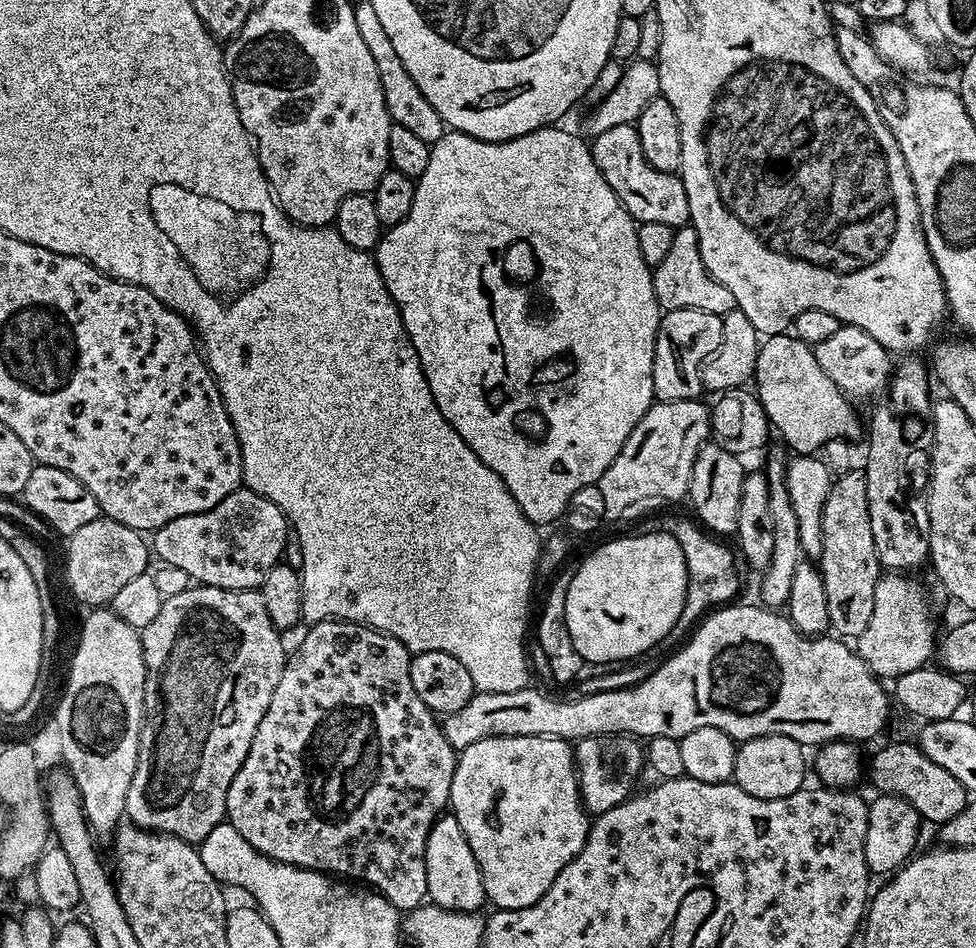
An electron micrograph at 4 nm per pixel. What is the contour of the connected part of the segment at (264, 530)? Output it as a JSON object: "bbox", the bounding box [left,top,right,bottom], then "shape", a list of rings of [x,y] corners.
{"bbox":[150,486,290,592],"shape":[[[241,486],[231,492],[216,508],[211,508],[202,514],[190,514],[182,518],[174,518],[174,522],[166,522],[166,526],[156,529],[150,536],[150,548],[164,564],[177,568],[189,576],[189,581],[197,585],[209,584],[215,588],[229,588],[239,592],[259,589],[266,582],[266,574],[274,570],[276,564],[281,563],[286,536],[290,529],[284,512],[274,506],[265,496],[260,496],[255,490]]]}

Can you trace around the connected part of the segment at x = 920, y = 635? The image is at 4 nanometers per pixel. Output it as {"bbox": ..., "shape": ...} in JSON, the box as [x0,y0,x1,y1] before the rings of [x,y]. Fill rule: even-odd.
{"bbox":[854,572,936,680],"shape":[[[893,572],[881,575],[874,588],[873,613],[870,614],[869,625],[854,642],[856,651],[880,680],[895,680],[911,670],[925,667],[936,648],[936,633],[924,594],[908,578]]]}

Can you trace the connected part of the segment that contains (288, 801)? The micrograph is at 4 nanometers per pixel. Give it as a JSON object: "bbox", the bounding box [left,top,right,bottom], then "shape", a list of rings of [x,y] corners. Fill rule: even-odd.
{"bbox":[226,620,458,912],"shape":[[[323,620],[307,630],[309,632],[301,638],[300,645],[293,652],[291,649],[290,655],[285,659],[282,678],[278,678],[278,686],[274,689],[274,698],[270,698],[270,706],[266,706],[262,722],[258,722],[254,742],[250,742],[250,754],[246,754],[246,762],[242,762],[238,774],[234,774],[234,782],[230,782],[226,798],[227,823],[232,824],[234,830],[238,830],[238,834],[242,834],[246,842],[250,842],[250,846],[257,848],[277,864],[293,864],[299,868],[323,872],[333,878],[359,882],[386,897],[397,912],[413,912],[428,900],[424,861],[426,840],[430,838],[430,830],[436,825],[436,821],[449,807],[450,786],[458,759],[457,749],[450,746],[443,727],[438,723],[437,713],[431,712],[426,702],[422,702],[422,698],[414,694],[414,682],[410,682],[413,653],[408,651],[405,644],[398,642],[398,638],[349,620]]]}

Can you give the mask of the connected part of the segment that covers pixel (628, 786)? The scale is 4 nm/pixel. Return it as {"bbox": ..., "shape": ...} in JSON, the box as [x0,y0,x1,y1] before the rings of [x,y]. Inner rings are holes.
{"bbox":[575,736,645,817],"shape":[[[595,736],[575,741],[576,779],[580,781],[580,801],[593,817],[618,806],[633,795],[632,787],[645,767],[645,749],[635,736]]]}

